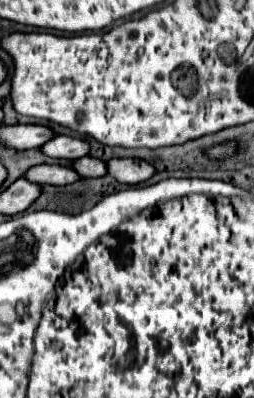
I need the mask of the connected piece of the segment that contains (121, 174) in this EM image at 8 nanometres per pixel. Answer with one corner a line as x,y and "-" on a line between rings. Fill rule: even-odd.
113,158
107,162
107,174
121,184
139,184
151,178
155,168
139,158

